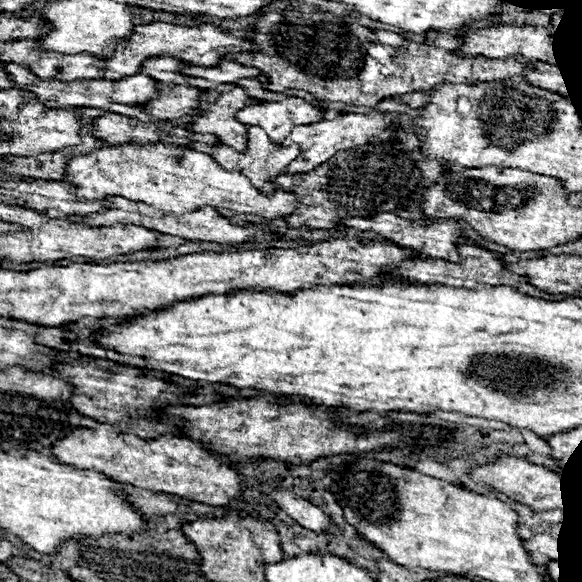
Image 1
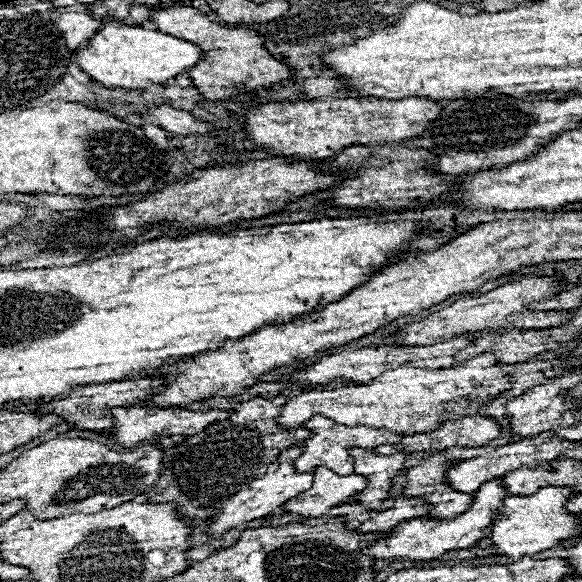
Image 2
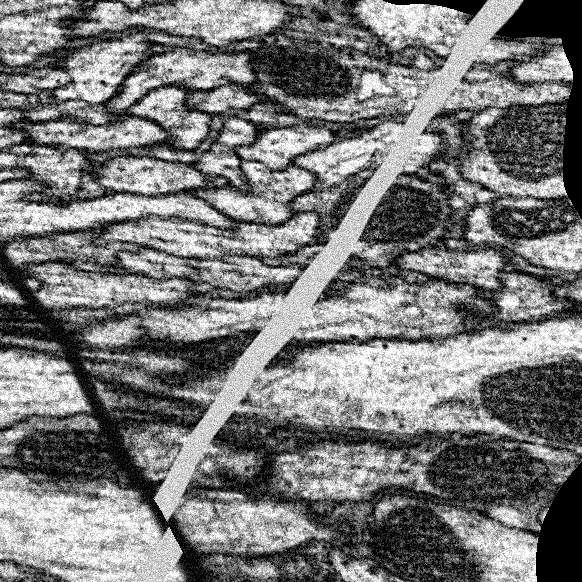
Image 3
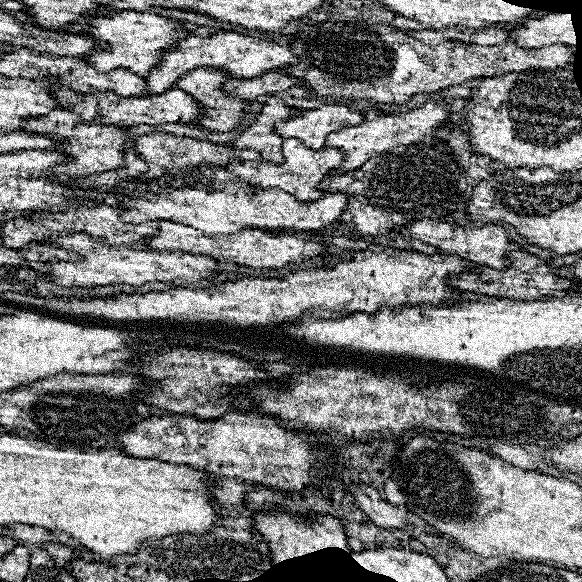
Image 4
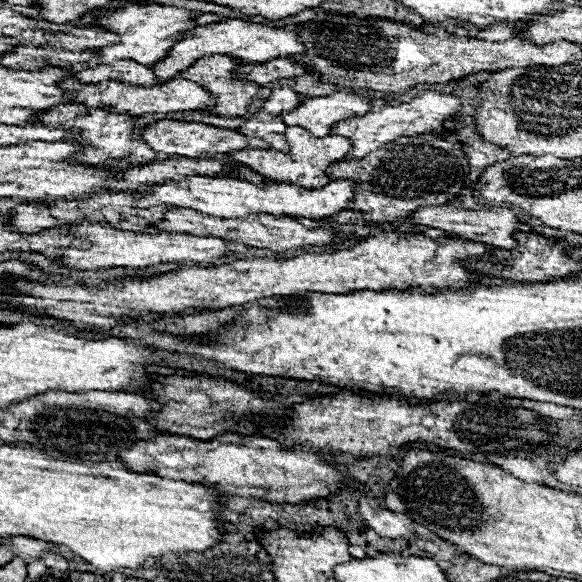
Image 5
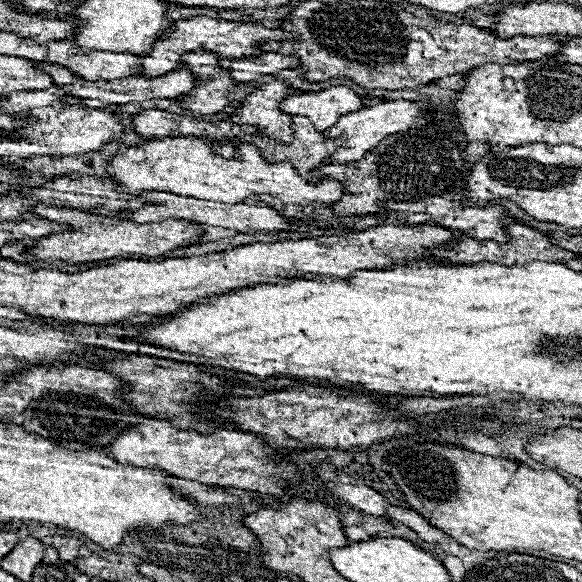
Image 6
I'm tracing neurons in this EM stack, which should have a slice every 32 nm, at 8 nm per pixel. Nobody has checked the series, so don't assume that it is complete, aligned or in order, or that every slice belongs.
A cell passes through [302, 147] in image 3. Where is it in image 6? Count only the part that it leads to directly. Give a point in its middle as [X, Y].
[325, 109]

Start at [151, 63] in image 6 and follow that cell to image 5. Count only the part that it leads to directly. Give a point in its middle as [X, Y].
[249, 43]

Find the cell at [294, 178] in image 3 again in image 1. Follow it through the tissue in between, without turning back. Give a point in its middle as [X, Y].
[263, 161]

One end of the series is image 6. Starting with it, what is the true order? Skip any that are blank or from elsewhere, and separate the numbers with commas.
6, 1, 2, 4, 5, 3

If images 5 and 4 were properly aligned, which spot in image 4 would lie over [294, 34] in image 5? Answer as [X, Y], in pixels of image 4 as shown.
[292, 45]

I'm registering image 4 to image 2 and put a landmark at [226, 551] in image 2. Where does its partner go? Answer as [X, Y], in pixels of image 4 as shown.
[426, 89]

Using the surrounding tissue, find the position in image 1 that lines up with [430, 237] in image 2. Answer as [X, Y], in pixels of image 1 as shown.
[105, 327]

